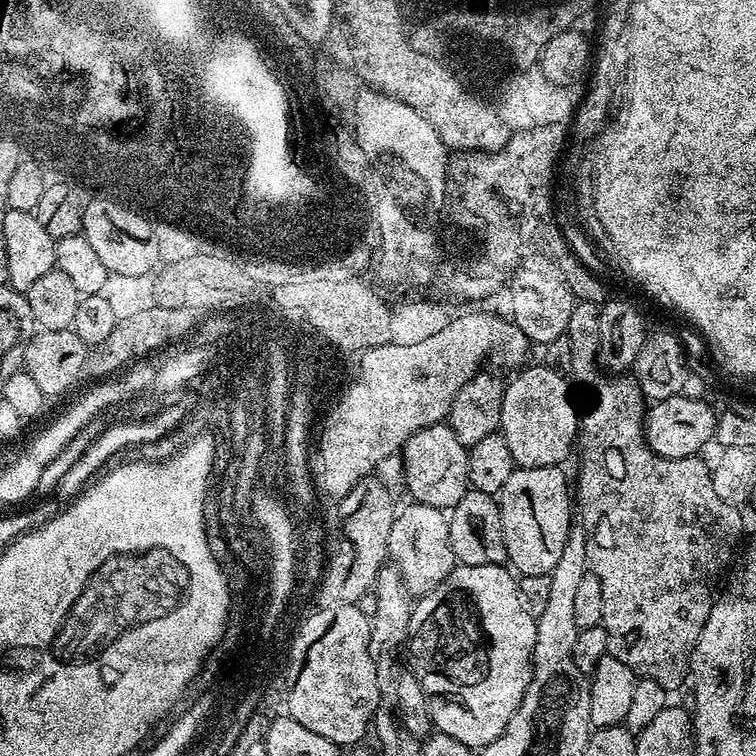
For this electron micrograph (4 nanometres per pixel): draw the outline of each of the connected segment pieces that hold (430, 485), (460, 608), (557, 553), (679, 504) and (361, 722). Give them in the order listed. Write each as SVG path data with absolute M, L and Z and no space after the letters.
M447 423L420 428L404 443L402 449L407 495L415 503L451 510L470 490L468 482L468 448L454 434Z
M461 564L456 566L449 576L432 592L428 592L415 601L411 620L408 628L408 639L406 652L408 650L408 660L410 671L418 678L422 690L428 693L429 697L449 696L452 700L433 699L430 704L432 713L432 723L439 731L450 734L450 738L458 738L466 747L473 750L481 750L488 743L494 742L496 738L506 730L507 723L510 722L511 715L518 710L522 702L526 686L532 677L532 651L536 645L536 622L530 613L522 610L522 602L518 602L518 590L516 589L517 577L513 575L507 567L499 564L483 564L482 566L466 566Z
M560 466L517 468L498 493L507 563L520 576L547 576L558 566L558 558L562 558L562 546L566 546L568 533L574 527L574 500L571 495L568 497L570 480L564 477L564 470Z
M579 301L570 314L570 326L566 335L570 342L570 355L573 359L573 366L570 373L571 379L577 380L580 384L589 384L592 387L592 401L588 409L583 409L578 420L578 456L580 452L580 473L574 476L574 490L578 503L578 524L584 529L586 538L586 558L590 572L597 576L602 588L602 626L608 635L608 655L618 658L618 662L626 662L632 671L641 677L658 682L663 688L675 690L680 683L685 683L690 672L692 663L692 652L696 649L698 638L702 634L702 626L706 626L706 618L710 618L710 610L718 596L716 583L725 575L726 569L733 563L737 555L736 543L745 535L744 520L740 508L730 506L714 490L711 467L700 461L699 455L687 456L686 458L666 458L660 456L648 445L644 436L644 421L646 419L646 401L640 393L640 387L636 385L635 379L628 374L601 374L598 371L598 321L600 309L597 305L588 301Z
M335 604L332 608L317 607L316 613L291 637L286 652L289 662L287 715L292 716L306 730L330 738L338 746L356 746L364 735L369 735L375 710L381 704L375 662L371 658L370 642L372 626L369 617L355 604Z

